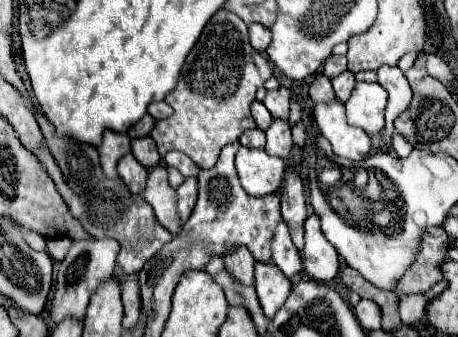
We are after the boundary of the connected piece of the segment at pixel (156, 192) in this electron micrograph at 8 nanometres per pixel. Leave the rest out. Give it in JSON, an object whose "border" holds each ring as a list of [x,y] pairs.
{"border":[[[157,165],[149,171],[143,197],[153,207],[157,221],[175,235],[181,225],[177,211],[177,197],[175,197],[175,189],[167,183],[167,171],[163,165]]]}

